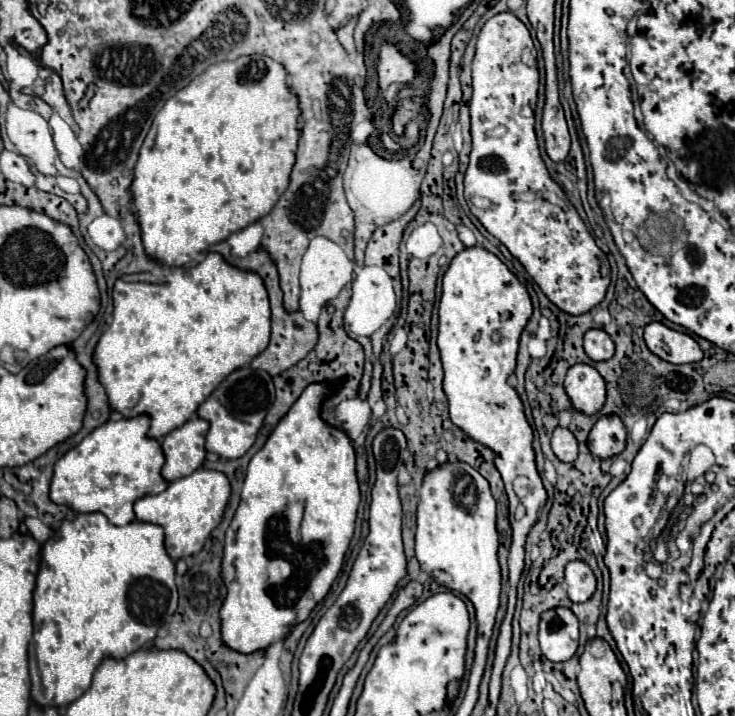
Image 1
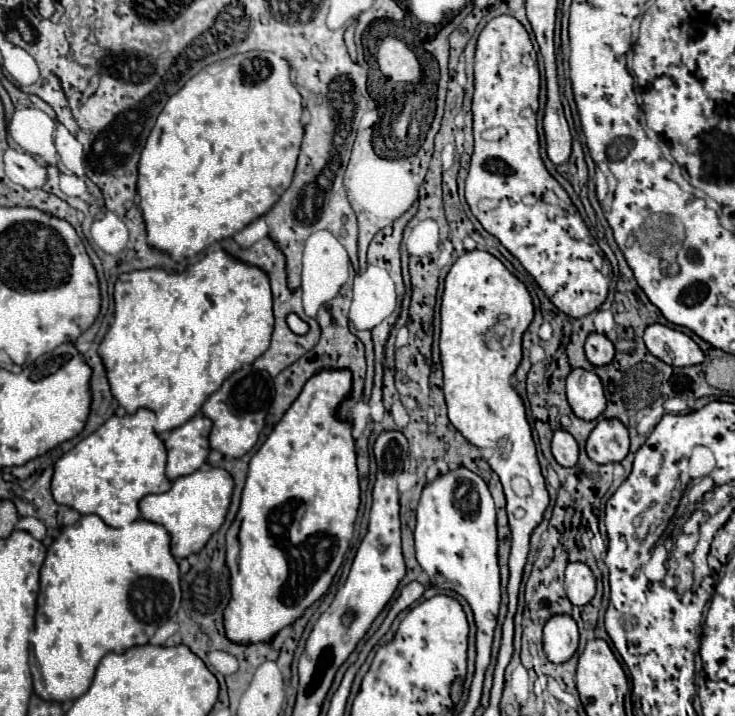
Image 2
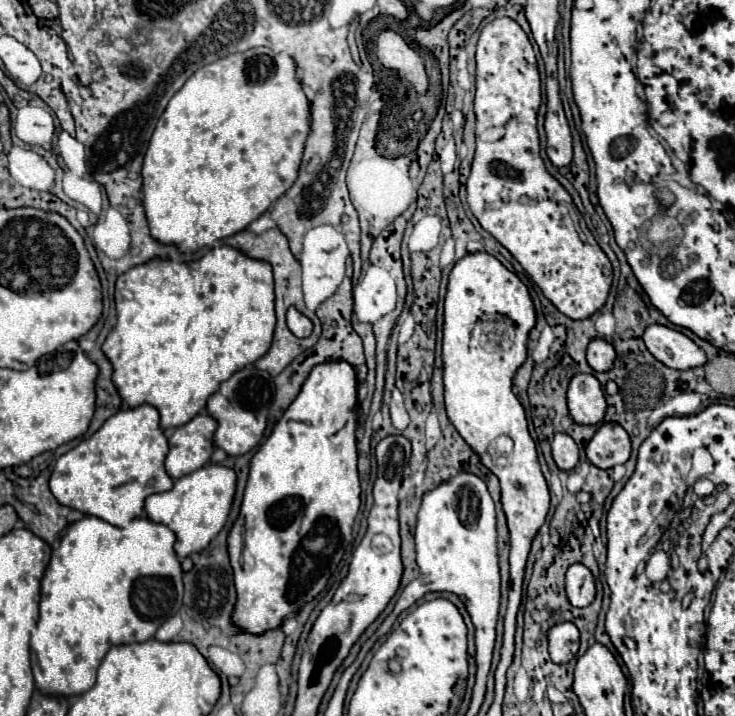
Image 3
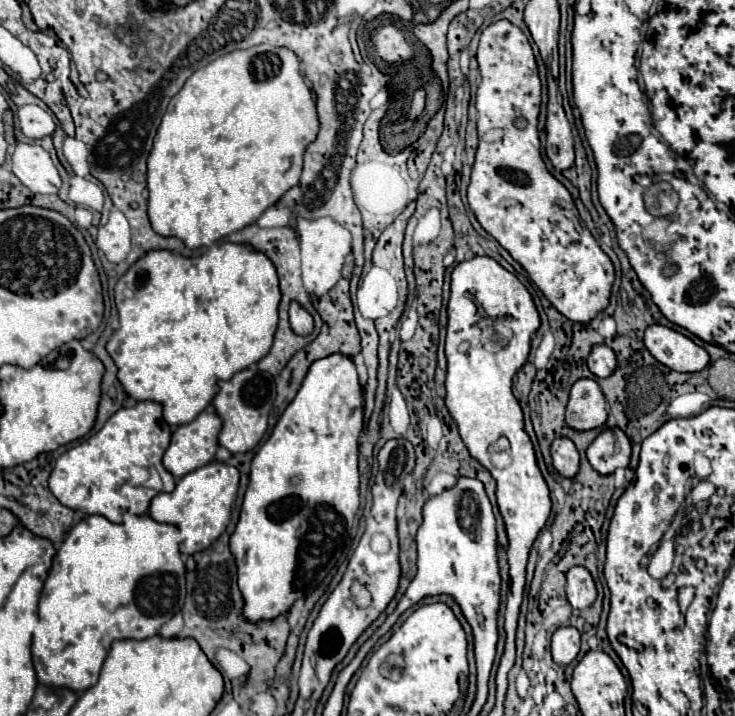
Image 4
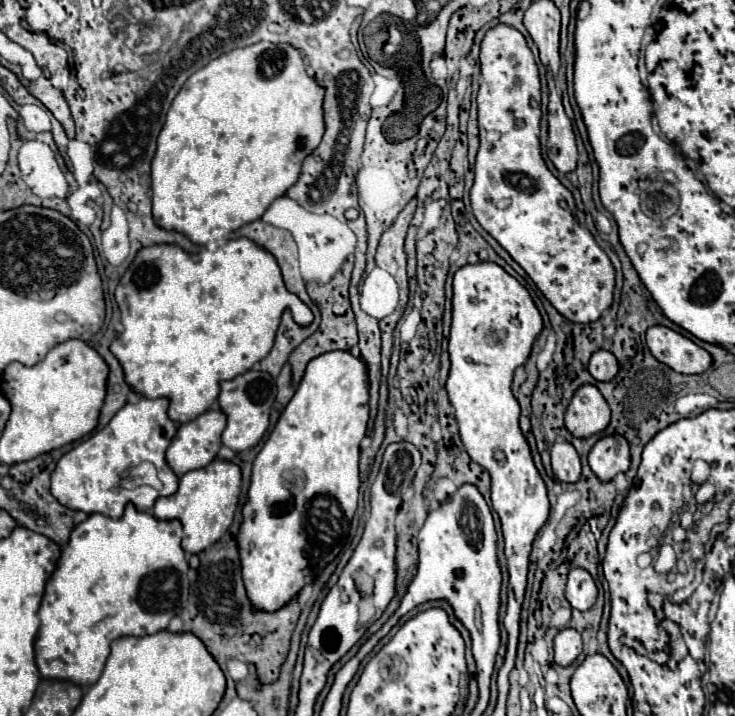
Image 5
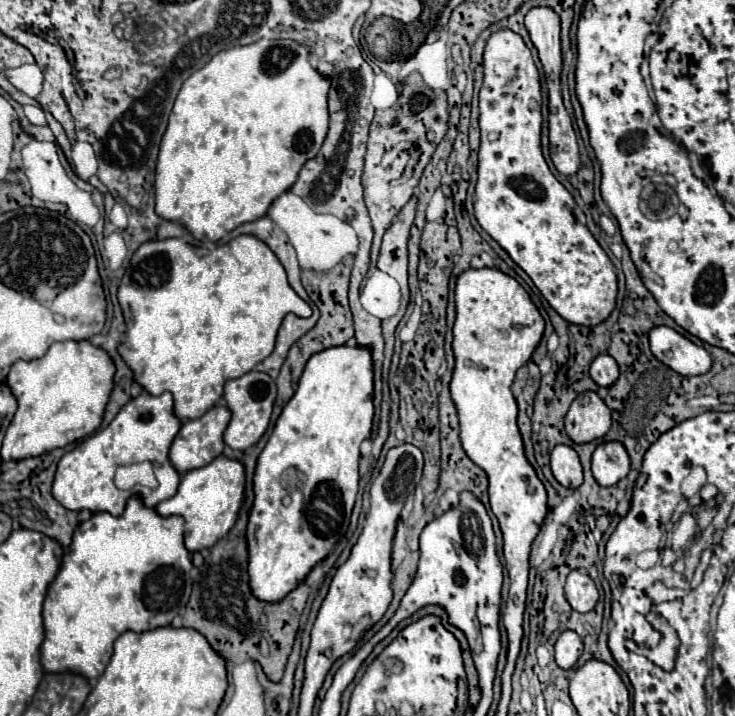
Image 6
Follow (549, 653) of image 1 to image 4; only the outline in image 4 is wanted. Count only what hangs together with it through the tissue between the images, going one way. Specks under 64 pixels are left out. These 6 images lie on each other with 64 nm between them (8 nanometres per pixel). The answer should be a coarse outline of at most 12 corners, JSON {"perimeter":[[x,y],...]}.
{"perimeter":[[562,626],[552,636],[552,658],[568,666],[580,652],[580,632]]}

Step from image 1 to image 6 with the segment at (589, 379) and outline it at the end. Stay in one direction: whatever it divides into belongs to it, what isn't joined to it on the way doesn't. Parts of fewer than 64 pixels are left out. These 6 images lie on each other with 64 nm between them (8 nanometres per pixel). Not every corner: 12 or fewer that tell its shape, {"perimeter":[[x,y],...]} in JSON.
{"perimeter":[[596,392],[578,396],[566,434],[588,444],[610,430],[610,410]]}

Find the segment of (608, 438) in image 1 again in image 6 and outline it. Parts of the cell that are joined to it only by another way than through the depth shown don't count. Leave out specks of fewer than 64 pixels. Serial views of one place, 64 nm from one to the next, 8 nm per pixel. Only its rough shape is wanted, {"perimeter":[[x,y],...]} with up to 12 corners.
{"perimeter":[[604,442],[592,456],[592,474],[604,488],[630,472],[626,448]]}

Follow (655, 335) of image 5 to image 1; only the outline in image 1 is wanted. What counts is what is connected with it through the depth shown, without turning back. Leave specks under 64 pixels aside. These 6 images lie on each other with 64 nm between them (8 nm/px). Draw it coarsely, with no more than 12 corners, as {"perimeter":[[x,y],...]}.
{"perimeter":[[660,322],[644,328],[652,354],[672,364],[704,358],[690,334]]}

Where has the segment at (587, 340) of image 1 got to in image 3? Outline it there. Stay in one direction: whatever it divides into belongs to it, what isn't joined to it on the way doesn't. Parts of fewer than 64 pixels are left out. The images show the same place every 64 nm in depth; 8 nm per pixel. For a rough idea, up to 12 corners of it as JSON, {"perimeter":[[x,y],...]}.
{"perimeter":[[592,340],[588,364],[594,372],[608,372],[616,352],[606,340]]}

